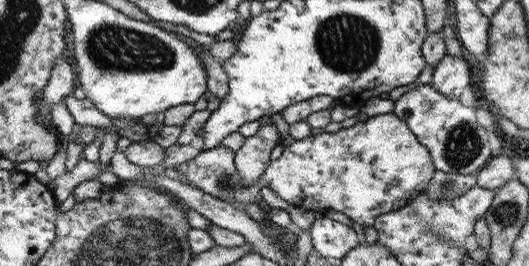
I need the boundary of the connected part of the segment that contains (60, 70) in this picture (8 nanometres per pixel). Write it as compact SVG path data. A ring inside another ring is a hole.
M69 57L58 58L52 68L52 79L44 87L42 107L45 107L45 118L48 126L53 126L50 120L49 109L51 105L62 104L64 97L72 94L75 88L76 72L74 63Z

